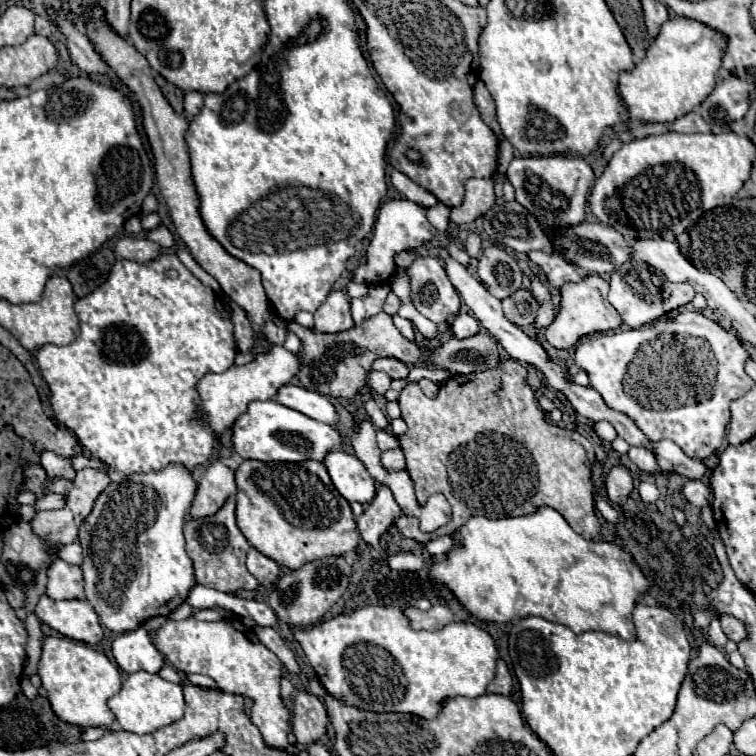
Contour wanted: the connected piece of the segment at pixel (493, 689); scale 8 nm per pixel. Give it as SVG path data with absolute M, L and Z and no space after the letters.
M504 661L498 663L498 671L496 671L496 679L488 685L488 693L500 693L500 695L510 695L512 689L512 677L504 665Z

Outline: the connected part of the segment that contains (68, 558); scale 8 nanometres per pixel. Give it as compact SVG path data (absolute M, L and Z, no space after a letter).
M78 541L70 543L70 545L64 545L60 549L60 559L64 559L66 563L72 563L72 565L82 565L82 547Z

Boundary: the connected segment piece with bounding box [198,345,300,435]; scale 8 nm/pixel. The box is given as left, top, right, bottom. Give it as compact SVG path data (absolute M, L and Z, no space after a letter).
M272 345L268 351L258 353L254 361L246 365L232 365L228 371L220 375L204 375L198 383L198 393L202 399L202 411L216 435L222 435L248 407L250 401L268 401L272 399L282 385L286 385L298 373L300 361L298 355L288 351L282 345Z

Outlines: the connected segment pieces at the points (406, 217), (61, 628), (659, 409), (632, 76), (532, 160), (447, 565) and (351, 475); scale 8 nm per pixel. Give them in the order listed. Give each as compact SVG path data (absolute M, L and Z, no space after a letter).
M394 199L380 207L372 241L366 251L366 263L354 273L354 281L358 283L386 283L394 273L394 253L416 249L422 243L430 241L436 235L436 229L426 219L426 209L410 203L408 199Z
M42 595L34 613L42 623L68 639L88 645L96 645L102 639L98 615L88 601L52 601L48 595Z
M676 311L676 313L678 313L678 315L662 317L662 319L658 319L658 321L652 321L652 323L648 323L648 325L642 325L640 329L628 329L628 331L620 331L620 333L608 333L608 335L596 335L596 337L584 339L582 343L578 343L574 359L576 359L576 365L588 373L590 385L602 395L604 403L606 403L610 409L628 415L628 417L636 423L636 427L638 427L650 441L656 443L656 441L662 441L662 439L670 439L670 441L674 441L688 457L692 457L692 459L706 459L708 455L716 453L716 451L722 447L724 433L726 433L726 425L730 423L730 403L732 403L734 399L742 397L742 395L754 385L752 377L744 371L750 353L744 349L744 345L740 343L740 339L736 337L734 331L722 329L716 321L704 317L700 311Z
M668 19L662 25L660 35L648 47L644 61L638 63L634 71L620 75L618 91L624 105L628 105L632 119L646 123L672 123L690 113L712 93L724 53L726 37L720 31L694 19Z
M516 157L508 171L508 181L516 189L516 201L526 207L544 229L572 227L582 223L588 191L594 183L592 167L580 157Z
M540 507L536 513L532 515L524 515L524 517L504 517L504 519L486 519L486 517L472 517L462 529L458 529L454 533L454 537L460 541L460 547L454 547L446 553L444 559L436 561L436 565L430 569L430 579L434 583L442 583L448 587L448 591L462 603L464 611L468 615L472 615L476 621L484 621L484 623L508 623L512 619L522 619L522 617L542 617L548 619L552 623L560 623L566 625L568 629L572 629L574 633L584 633L584 631L606 631L612 635L620 635L622 639L630 641L636 639L636 629L634 629L634 621L632 621L632 611L640 599L640 595L648 593L652 589L652 585L648 583L646 575L642 573L642 569L634 563L632 555L628 551L624 551L618 543L614 541L586 541L584 537L580 537L578 533L574 533L570 529L570 525L566 523L566 519L552 507Z
M332 451L324 459L324 467L328 469L334 487L348 503L358 501L364 505L374 499L376 483L358 457L350 457L344 451Z

